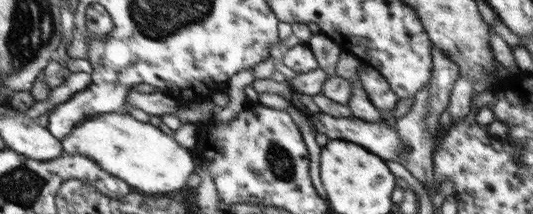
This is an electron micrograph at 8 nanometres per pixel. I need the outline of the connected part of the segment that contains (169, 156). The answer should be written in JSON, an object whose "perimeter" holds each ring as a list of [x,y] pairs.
{"perimeter":[[[126,112],[94,116],[76,126],[74,132],[60,142],[64,153],[86,156],[130,187],[148,194],[170,193],[186,188],[186,182],[194,170],[190,150],[182,147],[175,138],[164,134],[158,126],[140,122]]]}

